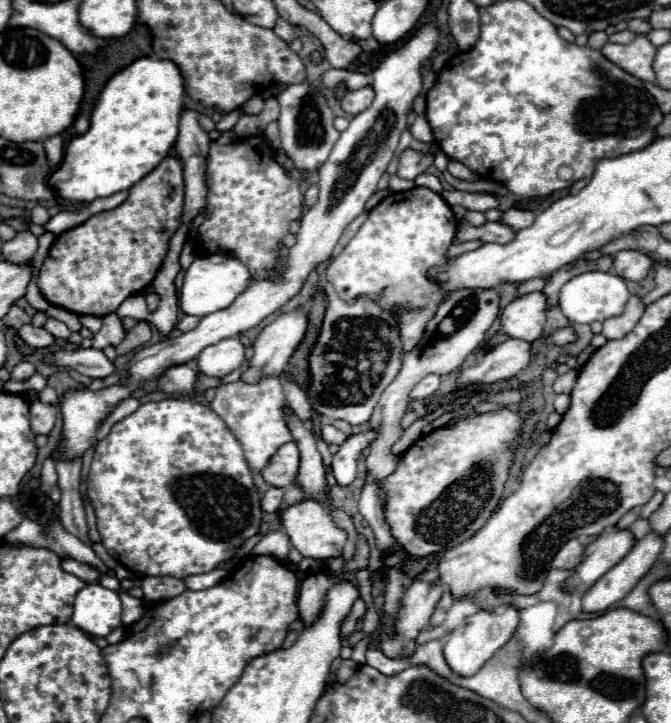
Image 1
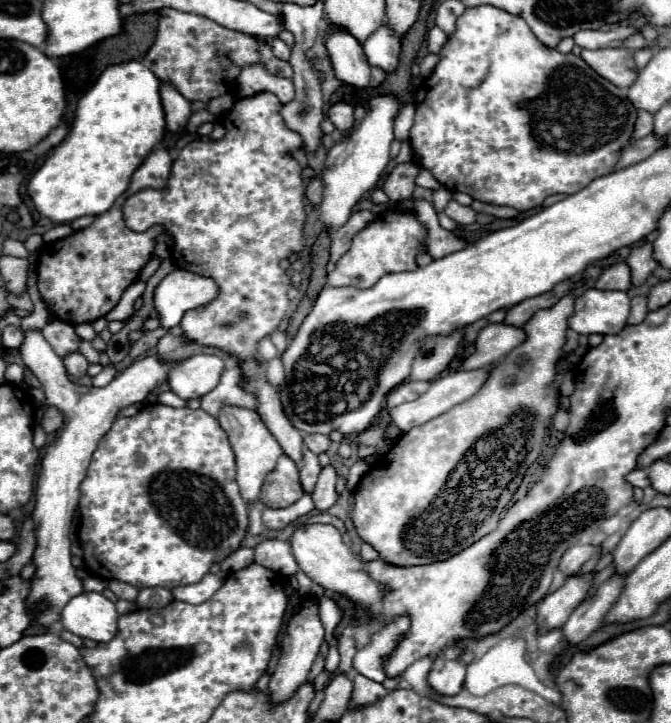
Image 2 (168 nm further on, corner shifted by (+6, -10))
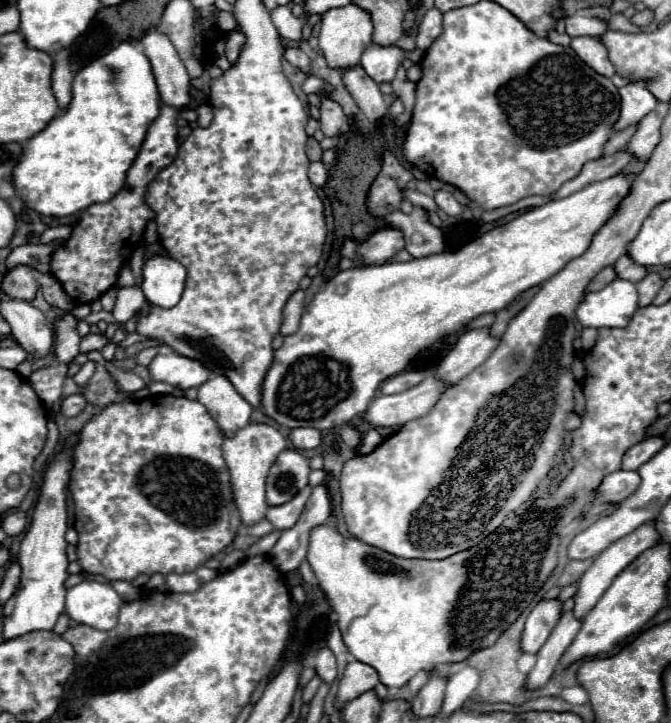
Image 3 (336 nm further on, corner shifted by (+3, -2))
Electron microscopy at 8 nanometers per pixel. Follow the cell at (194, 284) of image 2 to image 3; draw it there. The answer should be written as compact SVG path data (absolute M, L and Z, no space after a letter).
M154 256L144 264L142 274L144 282L140 288L150 304L174 308L180 302L188 274L178 260Z

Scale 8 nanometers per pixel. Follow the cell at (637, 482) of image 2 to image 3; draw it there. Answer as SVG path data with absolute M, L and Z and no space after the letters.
M618 470L608 474L600 484L600 500L604 502L622 502L640 486L640 474L634 470Z

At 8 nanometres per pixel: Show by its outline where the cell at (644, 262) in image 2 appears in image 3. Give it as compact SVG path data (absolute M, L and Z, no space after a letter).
M626 254L614 264L614 268L616 268L618 278L630 280L630 282L640 282L640 280L648 274L648 270L646 270L644 266L636 264L636 262L634 262L630 256L626 256Z

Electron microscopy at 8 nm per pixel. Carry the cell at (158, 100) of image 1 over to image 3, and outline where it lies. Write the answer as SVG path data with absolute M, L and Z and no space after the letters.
M122 42L108 54L82 68L72 84L72 102L62 116L56 116L40 134L28 140L20 162L16 164L14 186L26 206L44 216L74 216L80 210L112 200L126 182L126 172L132 166L148 126L160 114L160 94L152 74L152 66L144 52L134 44Z

